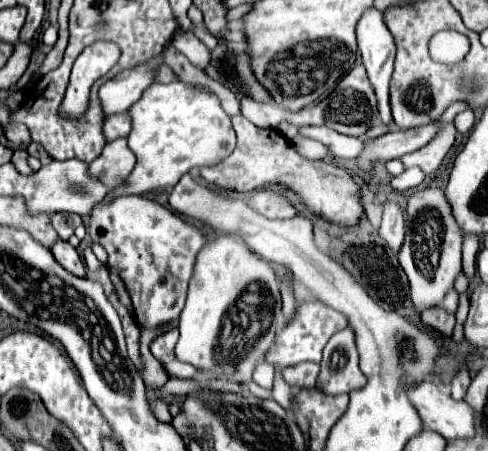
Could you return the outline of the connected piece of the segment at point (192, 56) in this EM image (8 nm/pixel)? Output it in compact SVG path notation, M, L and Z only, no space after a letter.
M180 34L172 40L172 44L176 46L176 50L180 50L190 62L194 62L194 66L198 68L206 68L210 62L210 50L206 48L206 44L202 40L198 40L194 34Z

